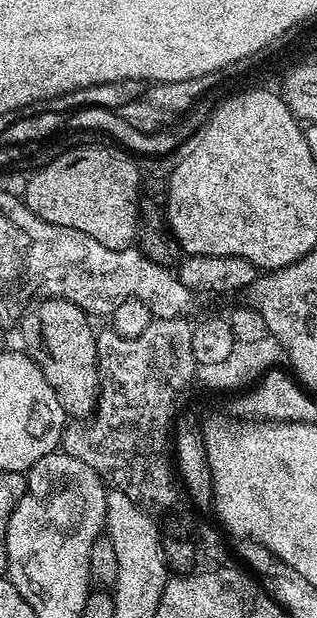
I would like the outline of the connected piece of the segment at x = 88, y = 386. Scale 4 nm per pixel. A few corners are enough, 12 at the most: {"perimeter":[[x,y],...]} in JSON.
{"perimeter":[[39,298],[25,354],[67,416],[98,408],[98,340],[72,301]]}

